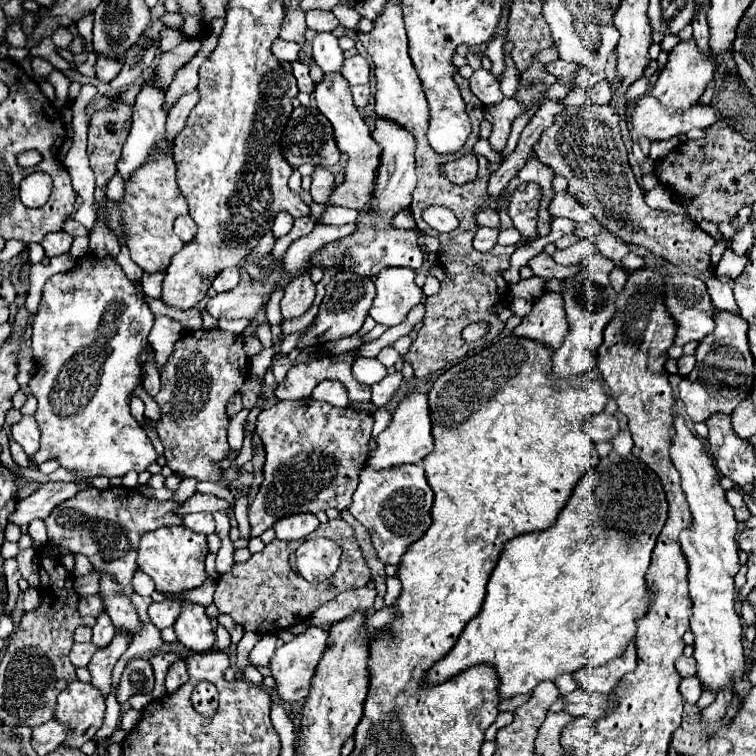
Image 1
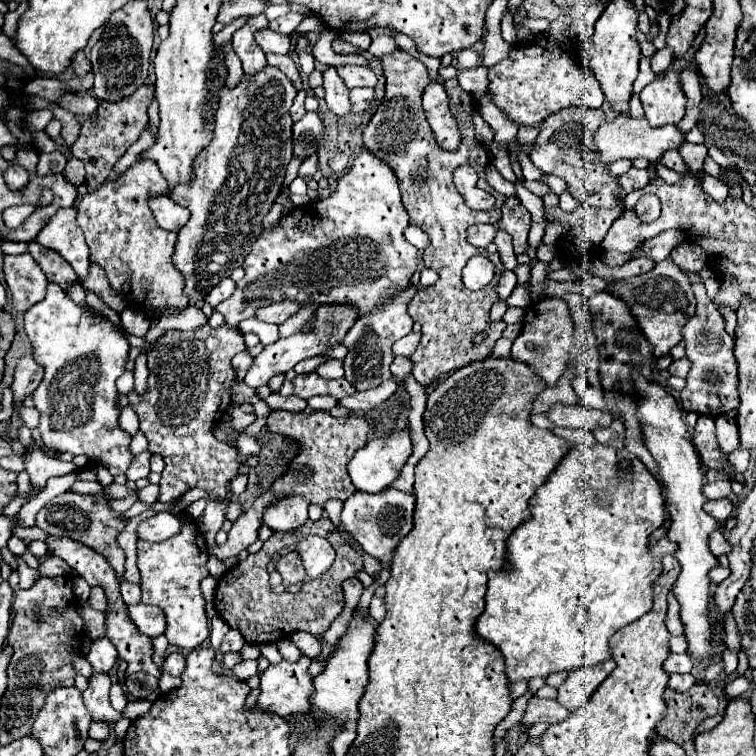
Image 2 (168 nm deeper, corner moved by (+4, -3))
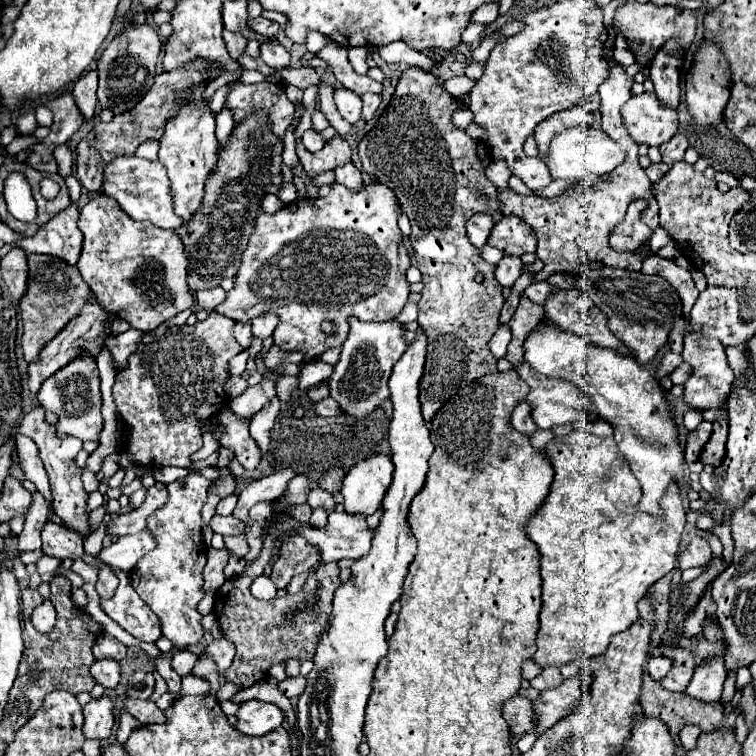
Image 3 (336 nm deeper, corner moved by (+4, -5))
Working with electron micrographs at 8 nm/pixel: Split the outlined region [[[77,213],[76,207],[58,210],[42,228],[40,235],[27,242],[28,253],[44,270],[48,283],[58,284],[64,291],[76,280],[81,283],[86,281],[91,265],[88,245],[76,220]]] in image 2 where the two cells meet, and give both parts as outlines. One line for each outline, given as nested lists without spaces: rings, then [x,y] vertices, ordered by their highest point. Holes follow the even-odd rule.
[[[76,207],[58,210],[42,228],[36,242],[59,252],[83,283],[88,278],[91,261],[85,236],[76,220],[77,213]]]
[[[36,239],[27,242],[28,253],[44,270],[48,283],[52,282],[61,286],[67,291],[71,283],[78,279],[72,266],[60,256],[59,252],[52,251],[52,248],[46,248],[36,242]]]

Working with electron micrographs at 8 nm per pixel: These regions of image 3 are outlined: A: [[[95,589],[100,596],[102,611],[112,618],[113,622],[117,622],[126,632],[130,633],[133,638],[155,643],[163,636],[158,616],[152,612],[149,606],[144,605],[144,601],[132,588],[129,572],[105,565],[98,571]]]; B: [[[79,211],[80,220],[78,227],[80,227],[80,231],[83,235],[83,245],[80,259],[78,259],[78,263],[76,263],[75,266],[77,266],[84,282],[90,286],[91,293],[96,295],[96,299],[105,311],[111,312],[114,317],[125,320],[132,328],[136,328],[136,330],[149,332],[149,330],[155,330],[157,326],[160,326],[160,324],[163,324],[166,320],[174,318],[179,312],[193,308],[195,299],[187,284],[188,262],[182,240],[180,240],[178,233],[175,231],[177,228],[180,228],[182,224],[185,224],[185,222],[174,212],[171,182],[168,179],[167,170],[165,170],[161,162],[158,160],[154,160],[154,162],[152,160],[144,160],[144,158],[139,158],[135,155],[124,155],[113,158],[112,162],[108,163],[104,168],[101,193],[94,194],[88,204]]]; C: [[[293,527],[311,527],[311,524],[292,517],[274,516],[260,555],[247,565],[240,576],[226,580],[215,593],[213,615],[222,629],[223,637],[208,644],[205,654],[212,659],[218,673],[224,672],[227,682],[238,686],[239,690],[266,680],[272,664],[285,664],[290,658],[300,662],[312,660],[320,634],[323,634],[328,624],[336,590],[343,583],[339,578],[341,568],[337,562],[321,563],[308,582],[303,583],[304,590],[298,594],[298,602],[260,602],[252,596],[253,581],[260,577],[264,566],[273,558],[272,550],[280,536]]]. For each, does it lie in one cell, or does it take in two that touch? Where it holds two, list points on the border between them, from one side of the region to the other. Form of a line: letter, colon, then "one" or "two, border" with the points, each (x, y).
A: two, border (113, 568), (113, 572), (118, 579), (118, 585), (110, 597), (100, 599)
B: two, border (100, 193), (111, 197), (129, 217), (136, 220), (147, 220), (158, 227), (174, 230)
C: two, border (223, 637), (234, 647), (232, 661), (225, 671)

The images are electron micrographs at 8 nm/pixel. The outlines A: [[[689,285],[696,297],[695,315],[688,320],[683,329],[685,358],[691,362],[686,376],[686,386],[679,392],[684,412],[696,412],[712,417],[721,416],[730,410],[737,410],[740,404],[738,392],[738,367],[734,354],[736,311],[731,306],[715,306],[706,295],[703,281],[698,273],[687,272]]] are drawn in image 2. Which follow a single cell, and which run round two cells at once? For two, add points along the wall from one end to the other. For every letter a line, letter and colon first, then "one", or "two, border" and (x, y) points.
A: two, border (717, 307), (716, 309), (725, 321), (725, 329), (734, 337)

